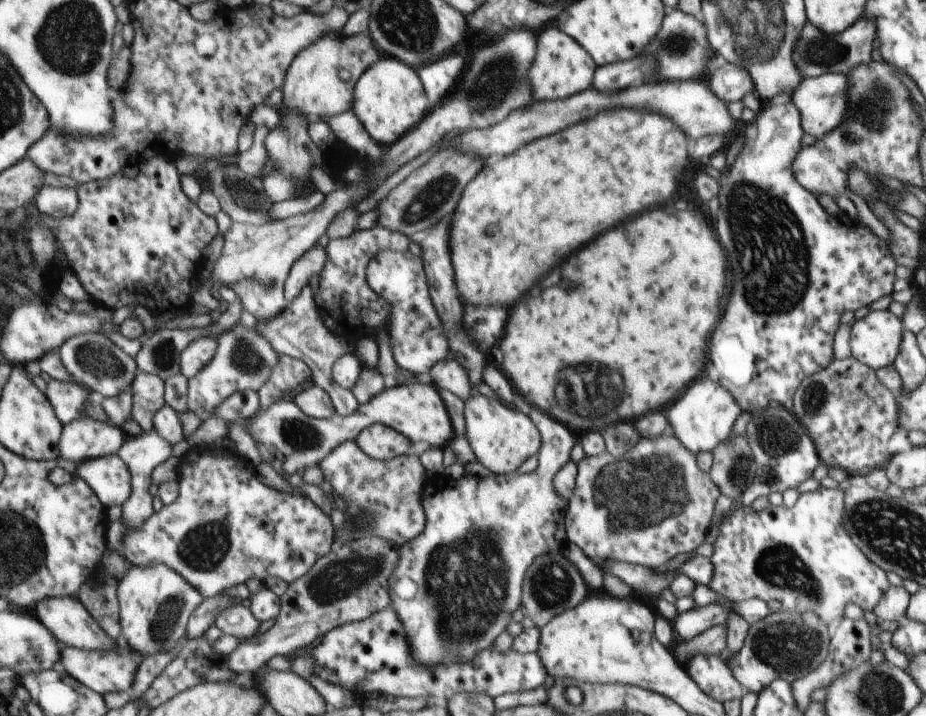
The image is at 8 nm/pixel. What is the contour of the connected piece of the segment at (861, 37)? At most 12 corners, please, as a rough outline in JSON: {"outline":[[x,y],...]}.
{"outline":[[865,15],[825,34],[807,21],[792,49],[803,78],[845,76],[871,60]]}

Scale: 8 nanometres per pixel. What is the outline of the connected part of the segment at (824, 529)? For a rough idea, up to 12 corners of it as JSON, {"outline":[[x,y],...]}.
{"outline":[[841,489],[718,526],[707,586],[830,631],[891,585],[842,527]]}

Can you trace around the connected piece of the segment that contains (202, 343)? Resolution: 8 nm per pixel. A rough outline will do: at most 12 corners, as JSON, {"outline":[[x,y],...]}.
{"outline":[[203,337],[182,352],[181,374],[197,376],[215,358],[219,340]]}

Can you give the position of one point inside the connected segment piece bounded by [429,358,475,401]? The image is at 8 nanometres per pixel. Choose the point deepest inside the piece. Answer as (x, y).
(449, 375)

